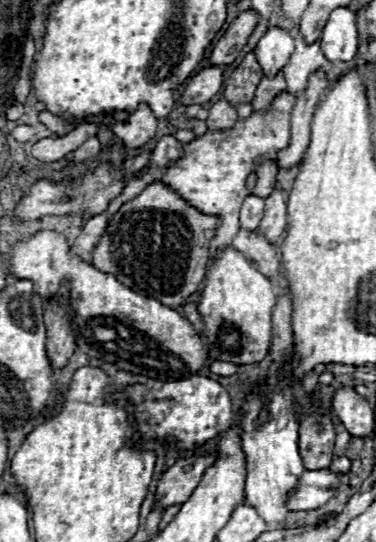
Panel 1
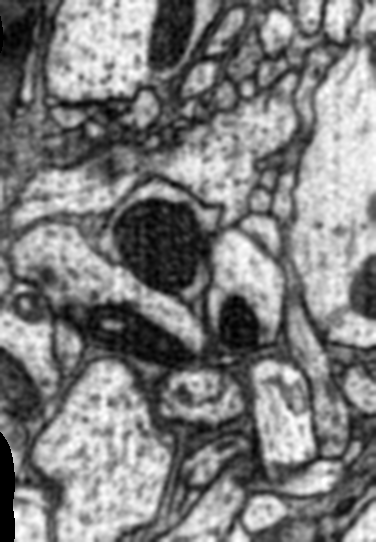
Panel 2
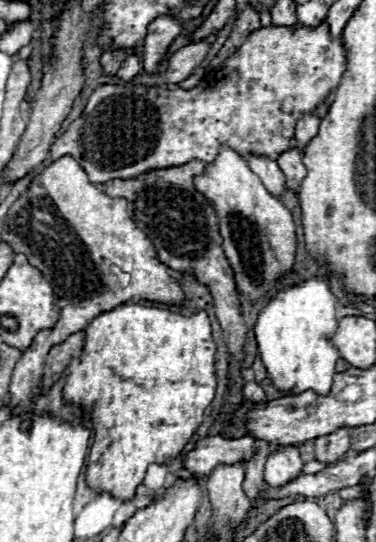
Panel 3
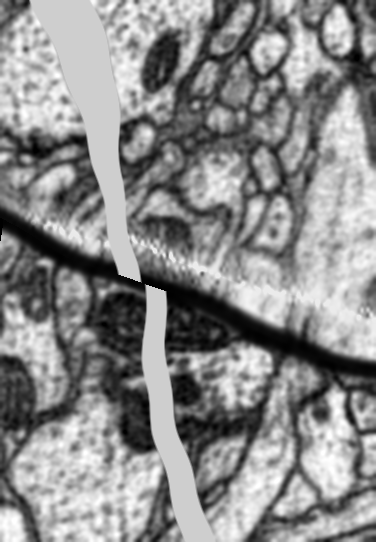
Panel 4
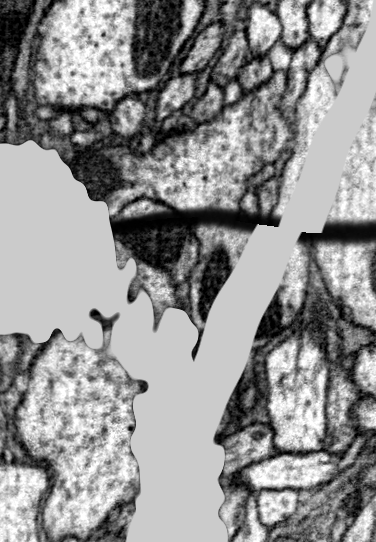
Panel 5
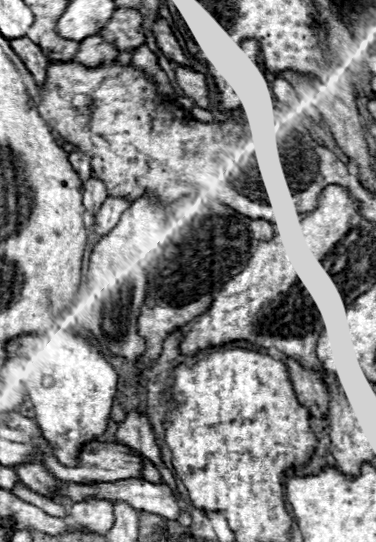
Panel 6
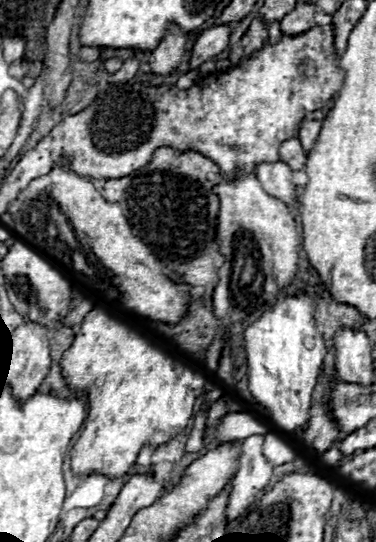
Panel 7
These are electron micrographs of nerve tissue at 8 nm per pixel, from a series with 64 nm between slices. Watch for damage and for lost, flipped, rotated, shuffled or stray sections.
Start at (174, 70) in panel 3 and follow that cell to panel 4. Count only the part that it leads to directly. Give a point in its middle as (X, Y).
(204, 83)

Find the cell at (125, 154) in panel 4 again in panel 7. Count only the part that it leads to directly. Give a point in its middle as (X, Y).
(166, 58)

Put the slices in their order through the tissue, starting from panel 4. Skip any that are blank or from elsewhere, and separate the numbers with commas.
4, 1, 2, 5, 7, 6, 3

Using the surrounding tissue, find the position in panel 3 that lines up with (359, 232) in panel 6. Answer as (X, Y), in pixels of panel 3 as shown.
(42, 207)

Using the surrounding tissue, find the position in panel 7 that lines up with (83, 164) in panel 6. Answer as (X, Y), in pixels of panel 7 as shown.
(307, 127)

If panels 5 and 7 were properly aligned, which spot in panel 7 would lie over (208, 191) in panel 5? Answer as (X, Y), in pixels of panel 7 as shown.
(244, 135)

